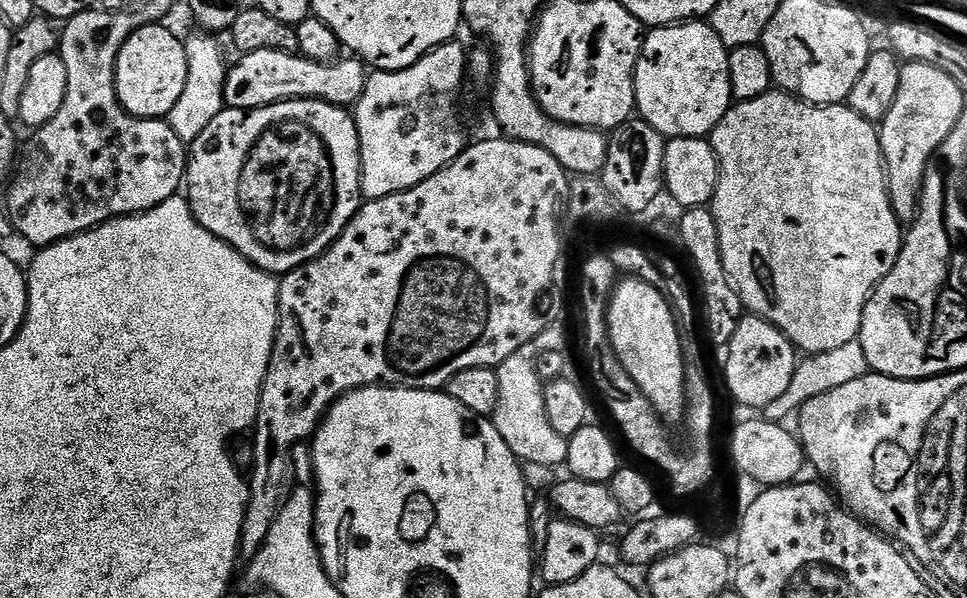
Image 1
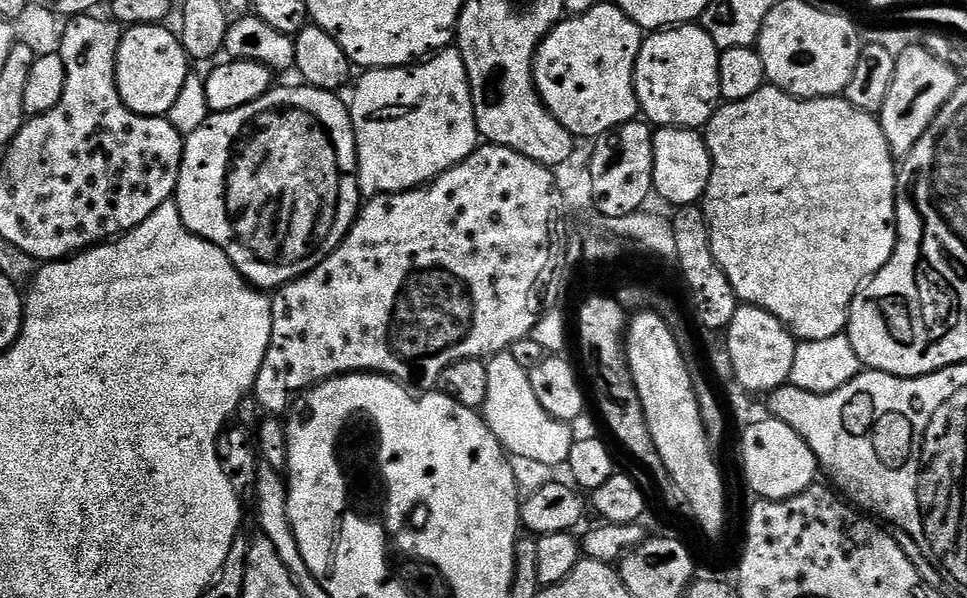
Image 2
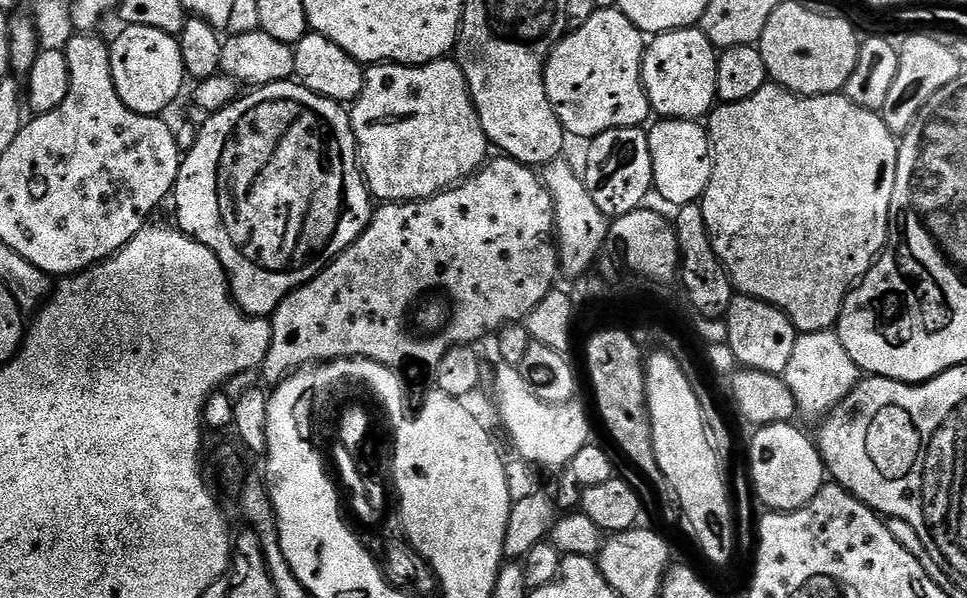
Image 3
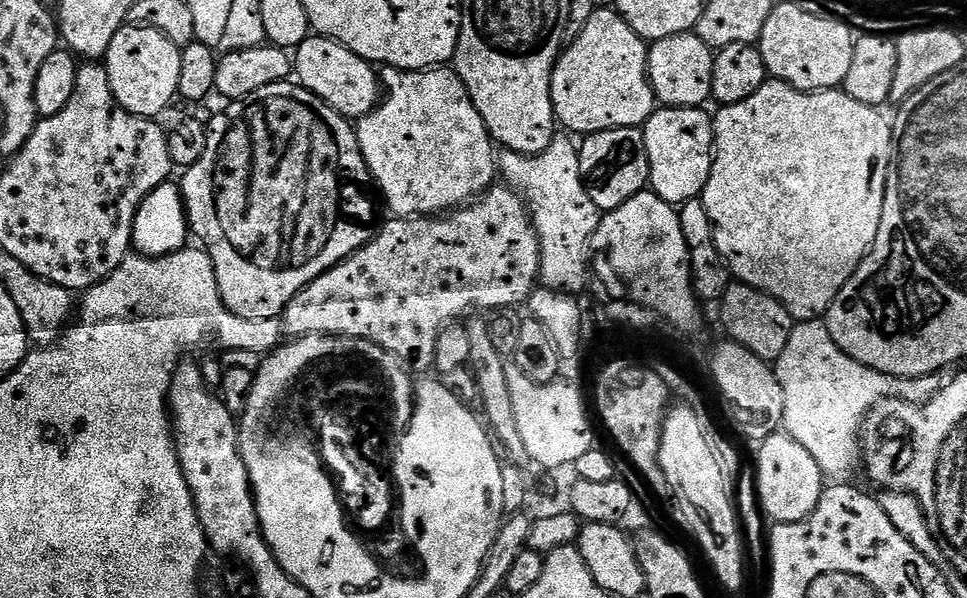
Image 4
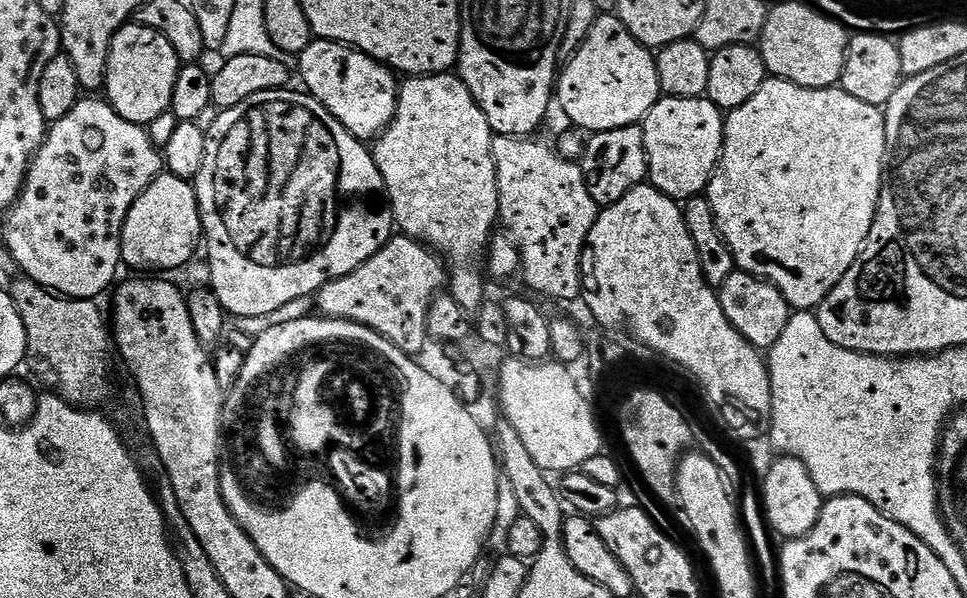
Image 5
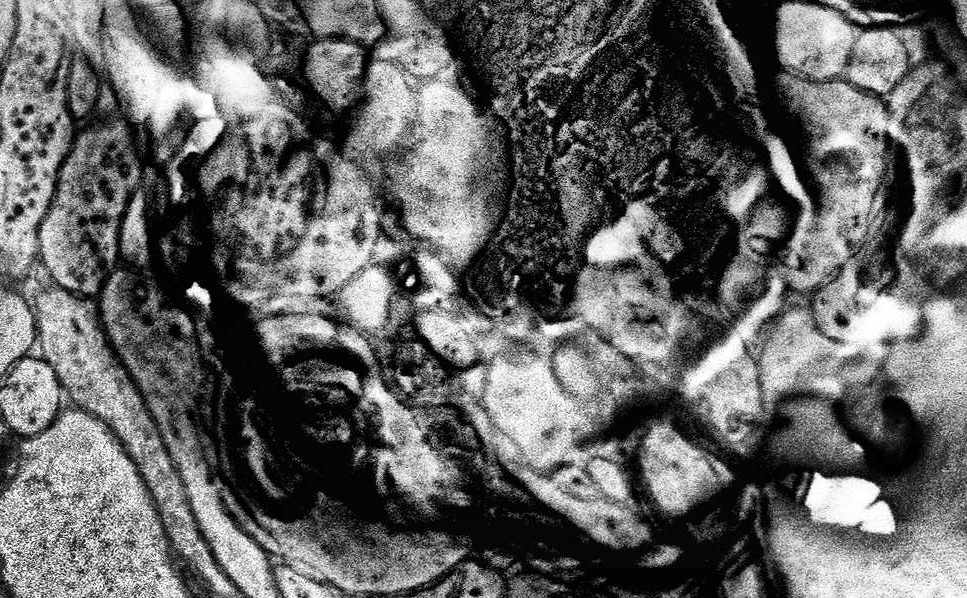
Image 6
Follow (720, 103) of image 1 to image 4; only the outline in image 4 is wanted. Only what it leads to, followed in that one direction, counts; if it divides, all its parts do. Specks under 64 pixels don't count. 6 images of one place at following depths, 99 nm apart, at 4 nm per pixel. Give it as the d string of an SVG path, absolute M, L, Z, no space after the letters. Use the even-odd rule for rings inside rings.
M695 31L674 34L655 41L648 50L648 81L661 105L698 108L709 103L714 74L714 52Z

